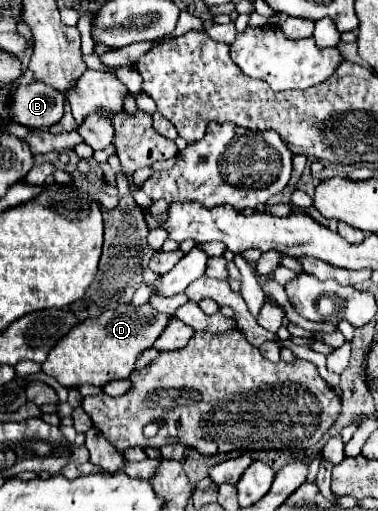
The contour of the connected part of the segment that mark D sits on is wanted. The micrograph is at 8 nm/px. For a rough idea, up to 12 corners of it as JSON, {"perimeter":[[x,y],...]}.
{"perimeter":[[123,304],[77,324],[43,372],[67,388],[129,378],[169,318]]}

